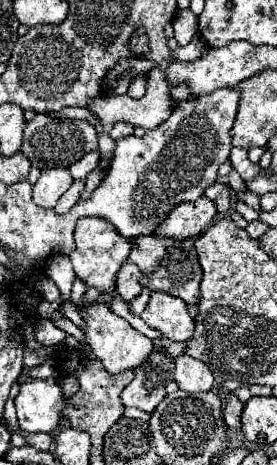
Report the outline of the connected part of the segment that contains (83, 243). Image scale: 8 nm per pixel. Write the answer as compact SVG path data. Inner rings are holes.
M81 217L75 227L75 249L69 259L73 263L75 275L83 279L87 287L95 287L99 291L111 293L115 289L115 275L119 267L127 261L131 251L131 241L121 237L119 231L101 217Z

